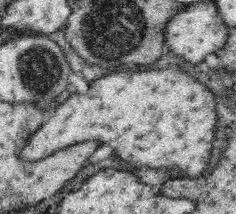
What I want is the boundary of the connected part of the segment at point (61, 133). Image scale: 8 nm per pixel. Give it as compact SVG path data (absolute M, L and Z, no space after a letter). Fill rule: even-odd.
M179 68L151 72L115 72L91 82L89 92L73 94L71 98L67 98L67 102L57 108L57 112L41 126L41 130L37 130L29 138L25 150L21 152L21 158L41 160L71 144L85 140L101 140L103 144L113 146L117 154L133 166L159 168L159 164L163 162L165 166L181 168L189 176L197 176L203 170L207 170L215 140L215 124L217 124L215 94L187 72Z

